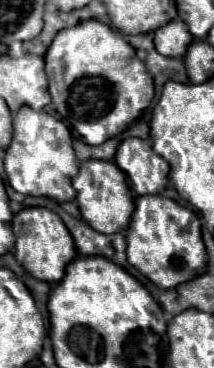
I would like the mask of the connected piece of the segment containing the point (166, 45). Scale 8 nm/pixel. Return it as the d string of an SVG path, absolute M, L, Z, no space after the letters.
M172 20L154 32L154 46L162 56L182 58L194 36L190 36L182 20Z

